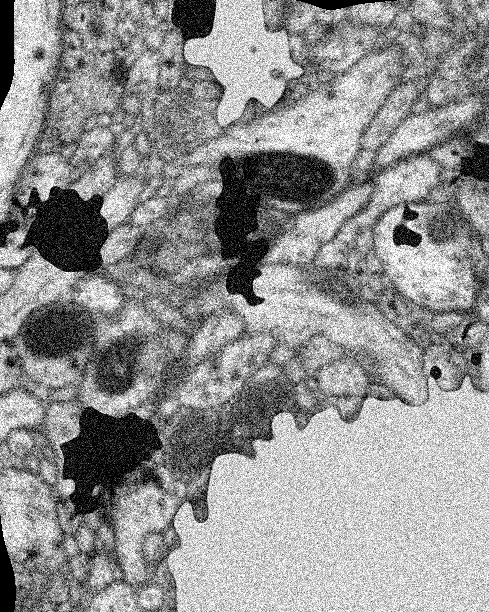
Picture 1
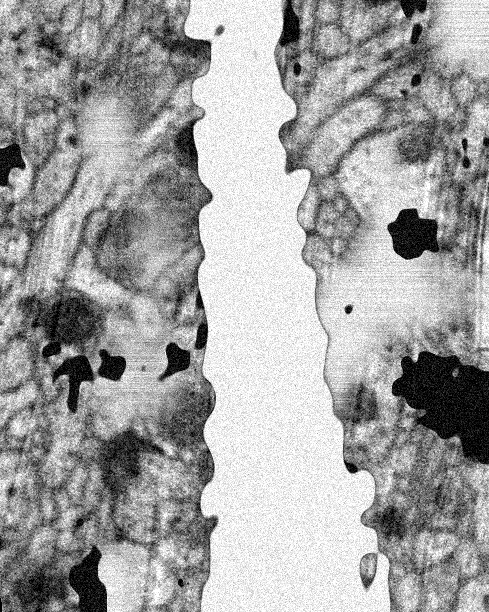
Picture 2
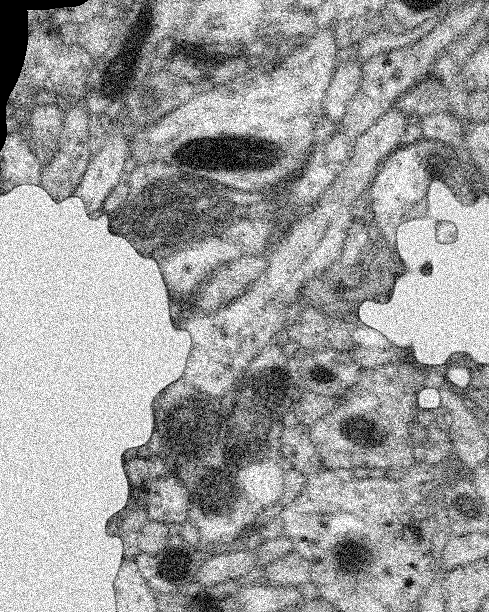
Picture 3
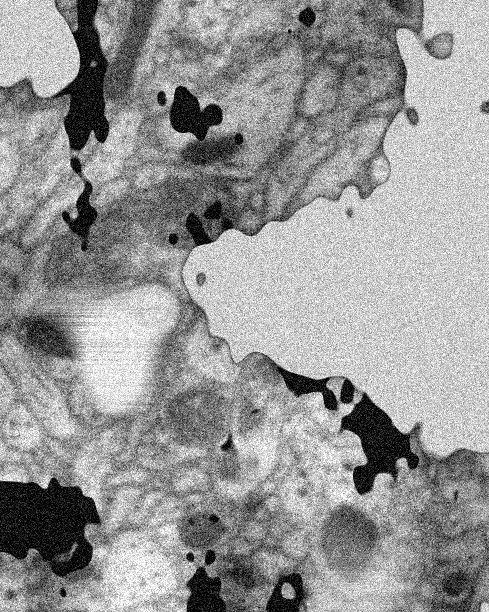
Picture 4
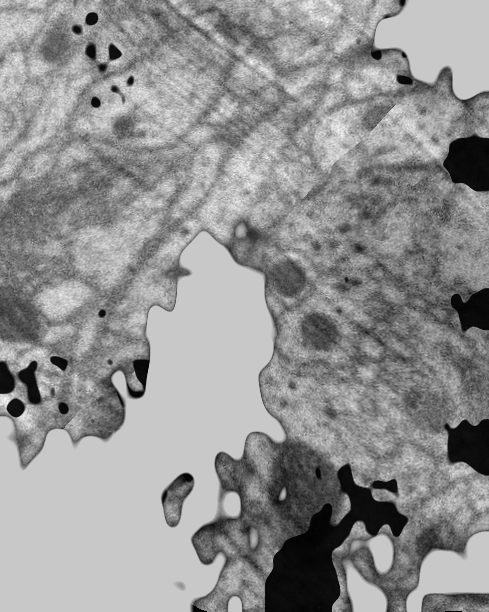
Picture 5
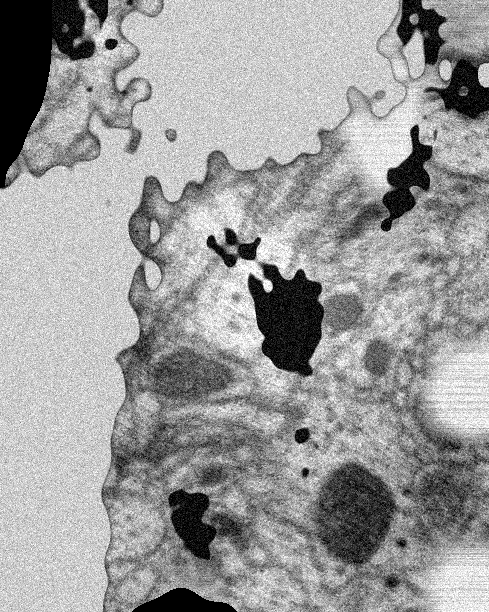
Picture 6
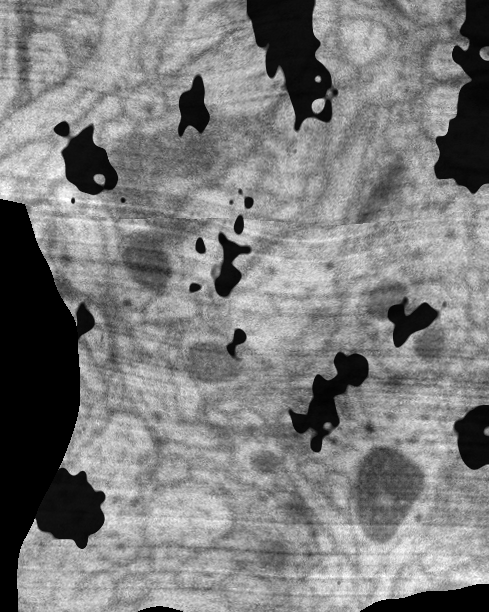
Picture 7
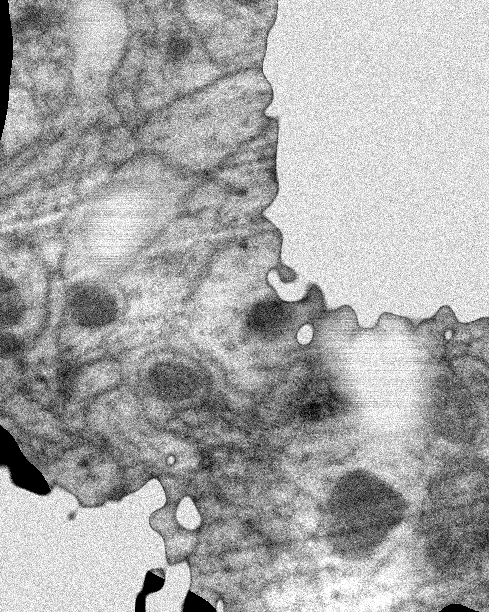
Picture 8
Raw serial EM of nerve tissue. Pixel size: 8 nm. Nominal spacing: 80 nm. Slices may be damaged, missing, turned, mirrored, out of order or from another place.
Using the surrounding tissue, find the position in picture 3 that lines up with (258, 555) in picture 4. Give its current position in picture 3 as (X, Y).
(241, 585)

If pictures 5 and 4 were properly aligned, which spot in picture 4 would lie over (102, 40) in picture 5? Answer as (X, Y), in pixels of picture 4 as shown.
(158, 82)

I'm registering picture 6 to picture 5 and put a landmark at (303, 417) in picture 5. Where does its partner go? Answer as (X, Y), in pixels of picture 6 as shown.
(363, 444)

